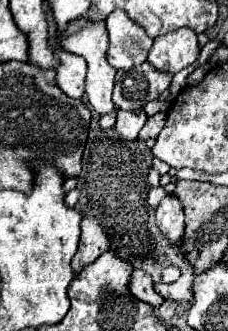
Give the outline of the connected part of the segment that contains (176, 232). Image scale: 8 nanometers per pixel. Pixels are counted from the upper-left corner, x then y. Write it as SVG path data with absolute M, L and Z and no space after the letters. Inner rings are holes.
M167 195L159 203L159 207L157 207L157 225L161 227L161 231L173 243L177 243L181 239L183 227L185 227L185 215L183 215L181 201L175 195Z

